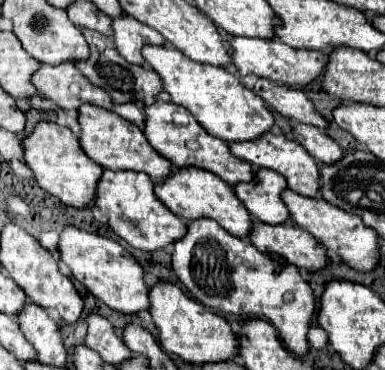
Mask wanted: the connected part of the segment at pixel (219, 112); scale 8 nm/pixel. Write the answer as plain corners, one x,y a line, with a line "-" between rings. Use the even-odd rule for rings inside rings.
145,46
143,58
161,76
163,88
171,94
171,100
189,110
211,136
225,142
249,142
273,130
273,112
255,92
241,86
231,72
193,62
183,56
183,52
169,46

